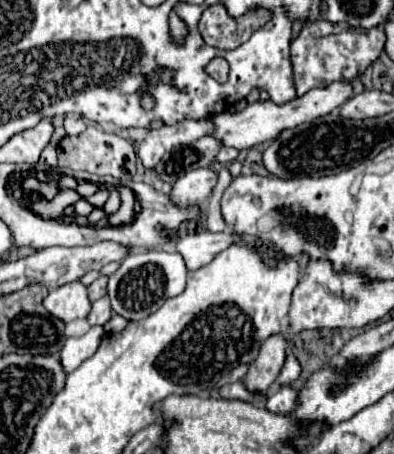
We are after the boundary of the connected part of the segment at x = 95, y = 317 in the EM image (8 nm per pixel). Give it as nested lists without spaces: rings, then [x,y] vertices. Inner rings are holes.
[[[103,296],[93,302],[93,308],[91,308],[91,314],[87,316],[87,322],[91,326],[97,326],[97,324],[103,326],[109,318],[111,318],[111,304],[109,304],[109,298]]]

